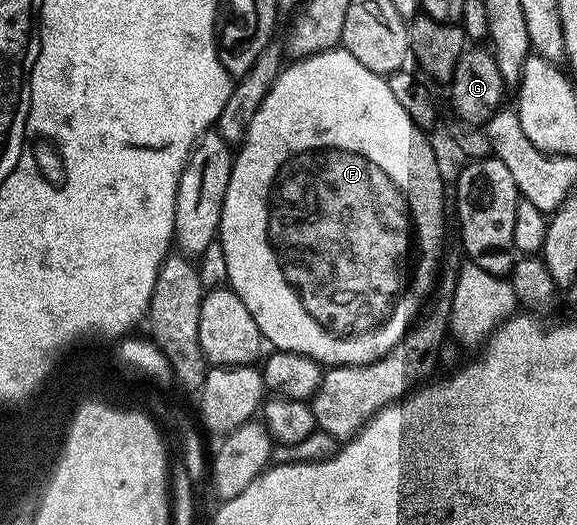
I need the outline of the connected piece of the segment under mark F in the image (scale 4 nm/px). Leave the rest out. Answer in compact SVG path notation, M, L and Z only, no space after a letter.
M342 46L319 52L313 56L293 59L291 63L280 69L274 86L270 86L266 98L262 98L262 106L258 106L258 114L254 114L254 118L250 122L248 136L244 139L244 143L239 145L232 161L230 186L226 186L226 202L222 206L220 235L218 237L226 256L227 287L232 288L234 294L238 294L238 298L242 298L242 303L246 306L246 310L250 310L254 322L258 322L258 330L261 336L275 351L302 354L306 358L316 360L322 366L339 366L341 364L362 366L390 354L390 350L394 350L394 346L398 346L400 339L416 323L426 301L433 295L434 289L437 287L438 271L436 272L436 267L440 264L440 247L444 244L444 180L440 177L440 164L436 161L436 152L432 149L431 142L424 136L427 135L410 118L410 114L406 114L406 110L402 110L402 105L394 99L394 94L390 91L387 79L366 70L366 66L362 66L362 62L358 62L358 58L354 58L354 54L350 54Z

